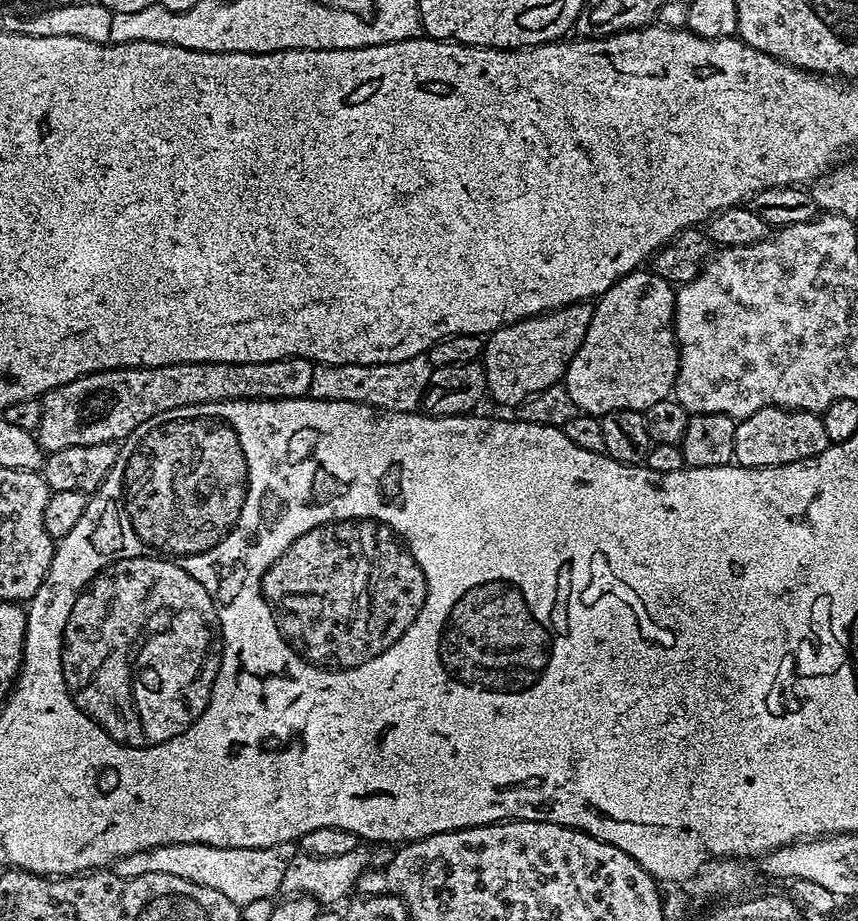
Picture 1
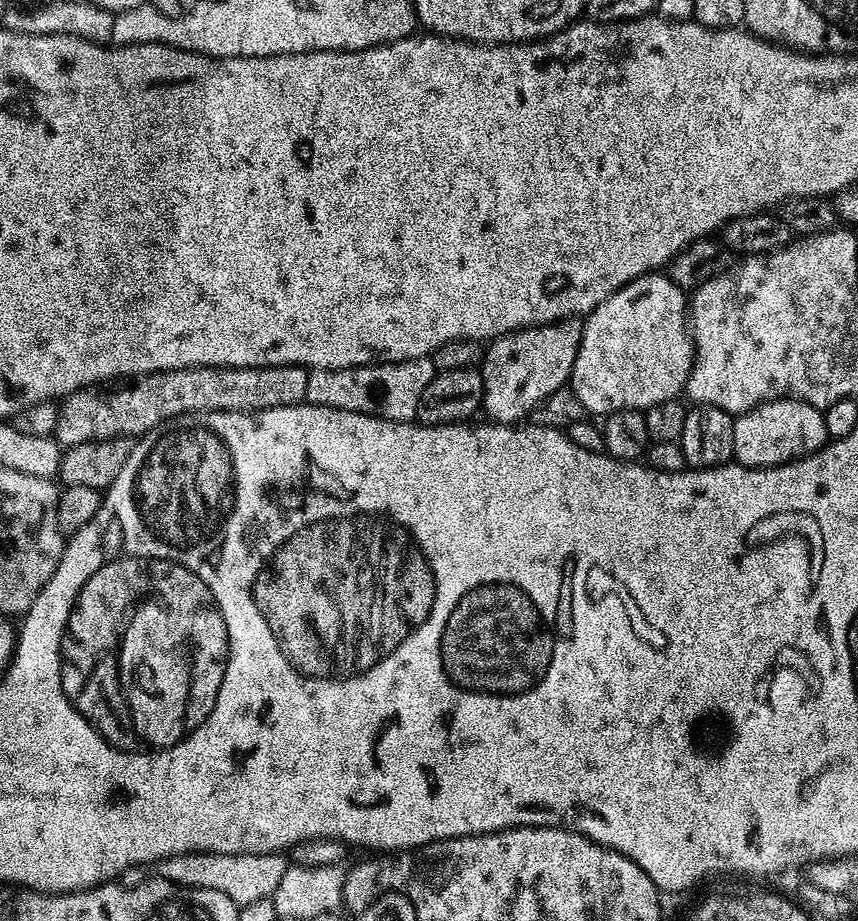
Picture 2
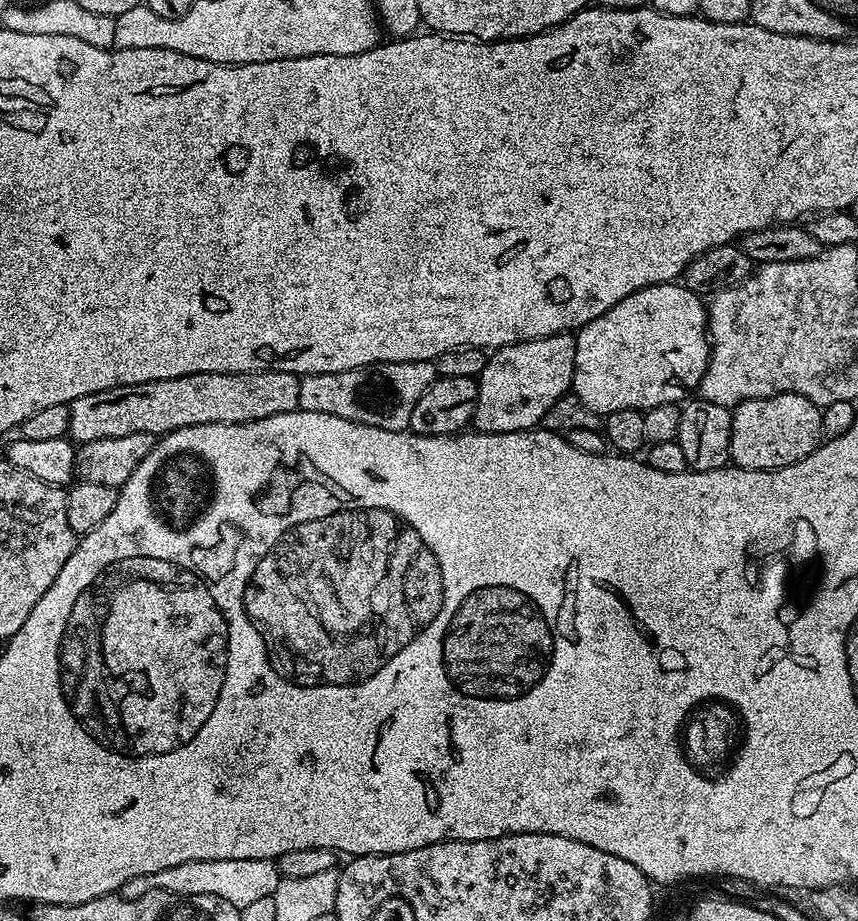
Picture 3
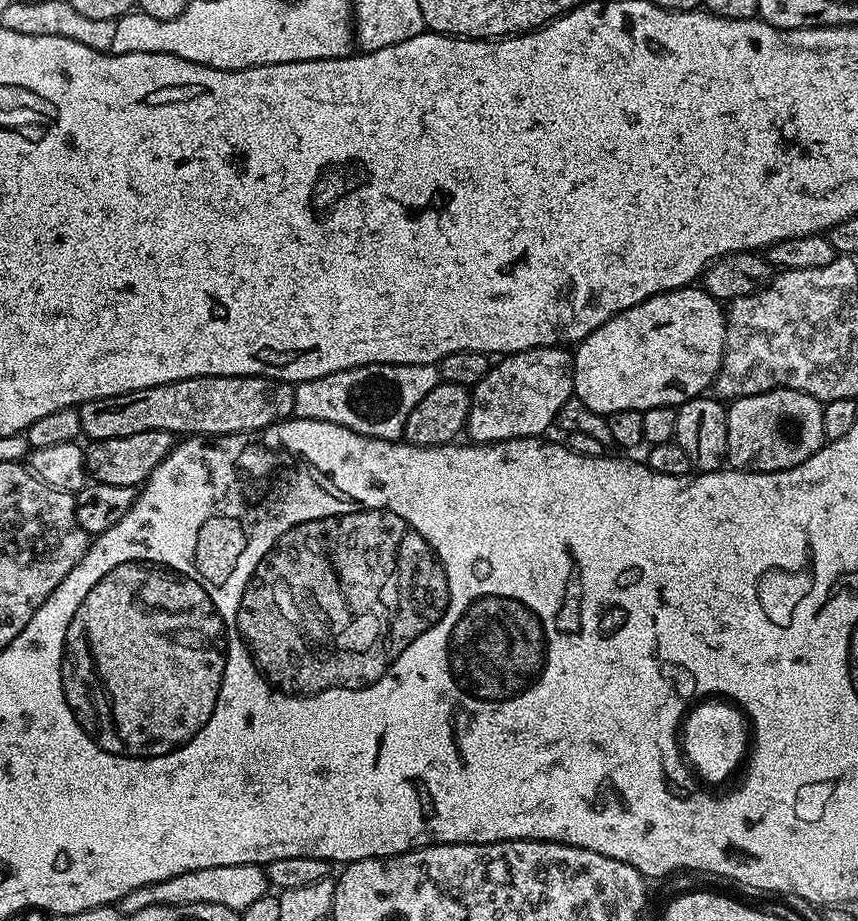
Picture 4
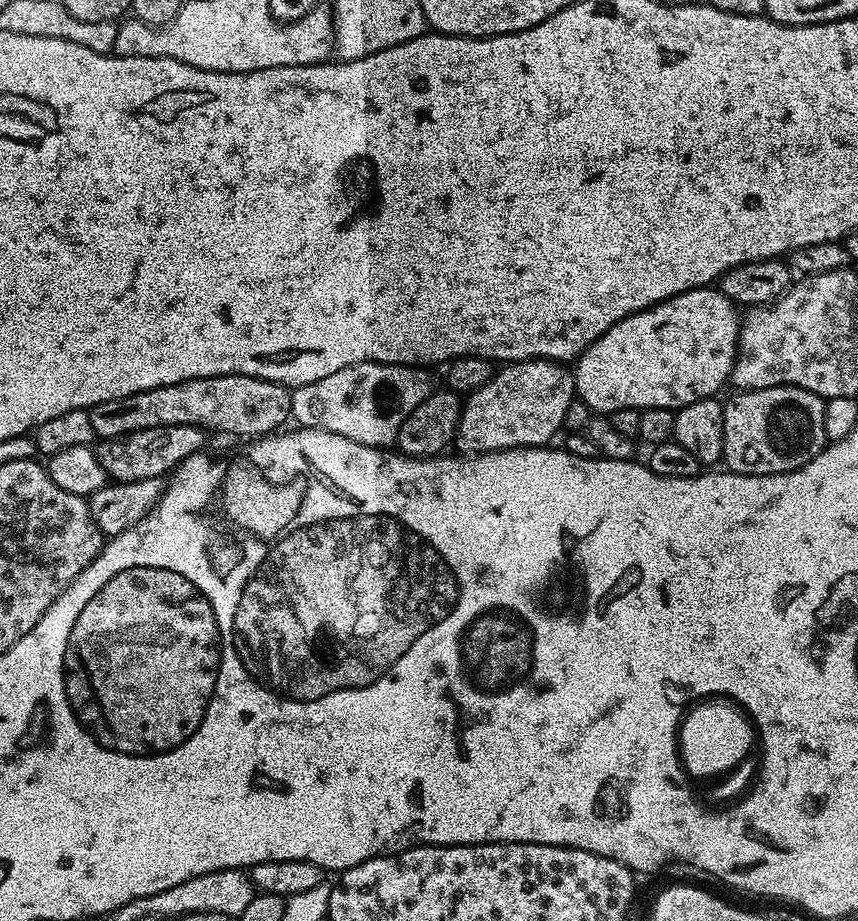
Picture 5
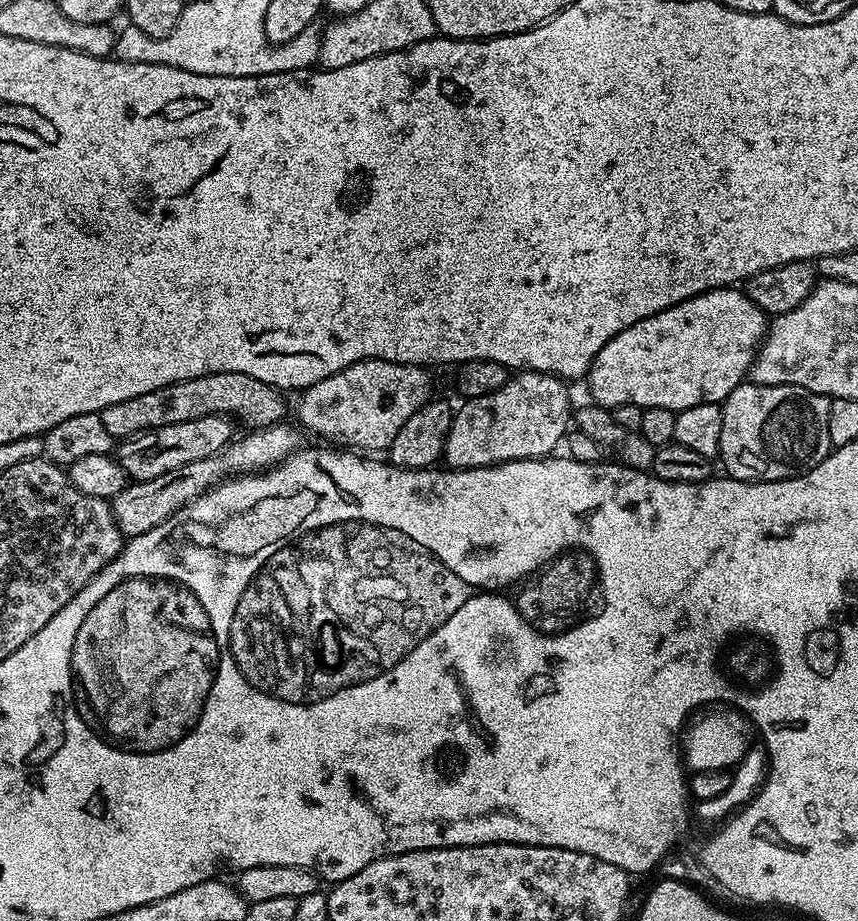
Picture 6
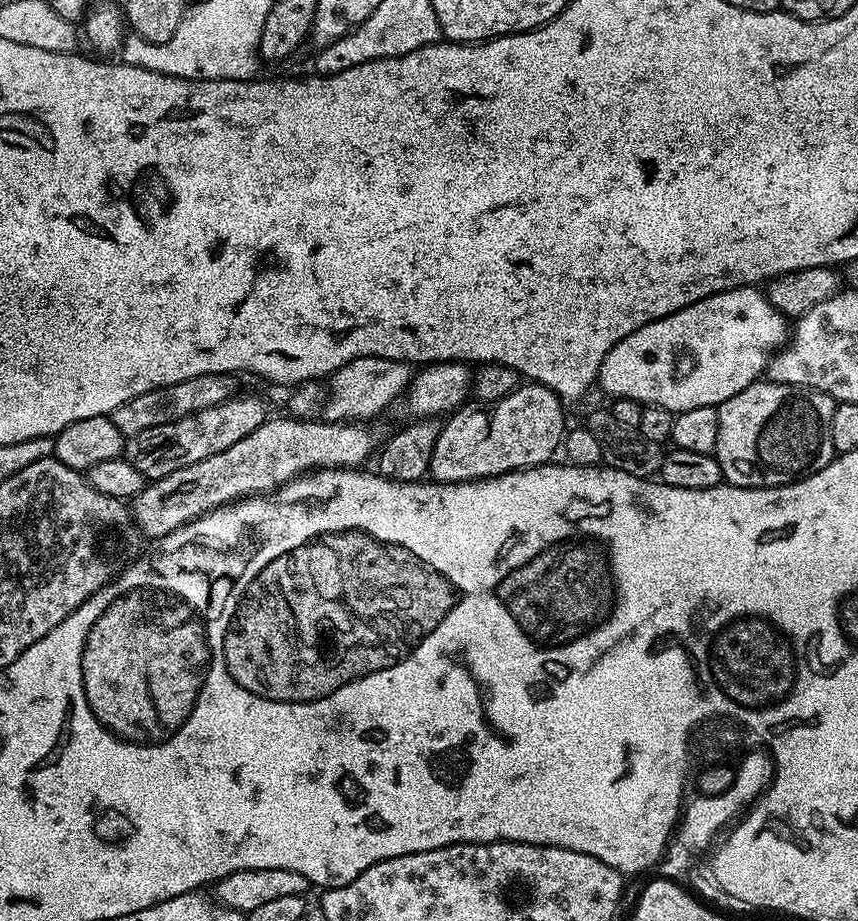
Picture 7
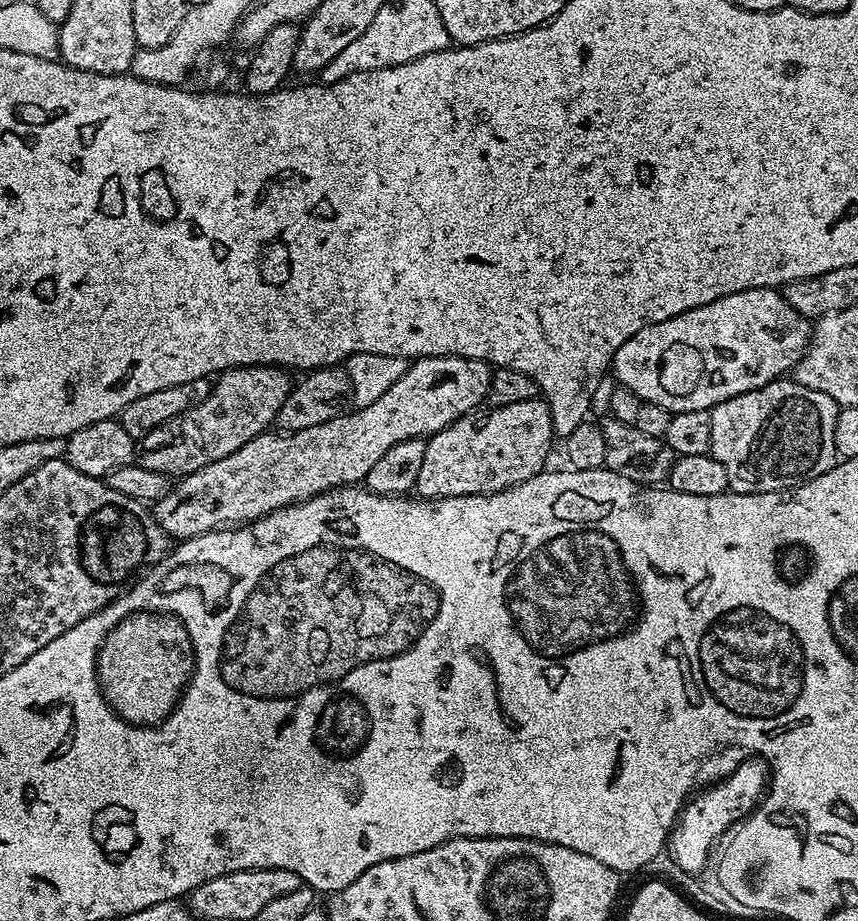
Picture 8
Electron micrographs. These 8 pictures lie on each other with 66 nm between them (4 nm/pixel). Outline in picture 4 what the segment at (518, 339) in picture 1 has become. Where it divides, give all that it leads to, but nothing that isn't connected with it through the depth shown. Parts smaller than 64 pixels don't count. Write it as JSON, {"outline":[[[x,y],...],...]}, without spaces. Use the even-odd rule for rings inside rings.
{"outline":[[[567,347],[535,348],[521,352],[507,353],[503,358],[489,367],[486,378],[471,389],[472,405],[466,425],[466,436],[473,444],[493,444],[514,438],[527,436],[543,437],[548,427],[556,424],[556,415],[562,410],[566,401],[573,399],[572,390],[572,357]]]}

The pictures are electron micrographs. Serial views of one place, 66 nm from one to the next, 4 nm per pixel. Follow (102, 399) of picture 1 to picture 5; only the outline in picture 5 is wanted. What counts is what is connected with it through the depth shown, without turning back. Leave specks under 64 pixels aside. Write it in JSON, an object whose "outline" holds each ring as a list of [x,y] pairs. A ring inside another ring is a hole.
{"outline":[[[211,376],[194,378],[139,392],[126,398],[96,404],[87,409],[90,422],[94,422],[97,437],[114,440],[151,428],[166,426],[198,426],[205,430],[229,432],[232,436],[259,438],[275,433],[292,420],[292,393],[287,386],[263,380],[257,376]]]}

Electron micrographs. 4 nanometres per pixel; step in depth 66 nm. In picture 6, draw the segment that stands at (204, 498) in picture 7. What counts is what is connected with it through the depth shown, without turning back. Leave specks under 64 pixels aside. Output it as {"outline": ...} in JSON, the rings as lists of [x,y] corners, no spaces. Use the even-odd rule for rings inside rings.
{"outline":[[[288,422],[272,424],[269,428],[248,430],[245,433],[245,436],[241,440],[240,437],[233,439],[227,448],[217,452],[215,456],[202,458],[198,462],[190,462],[190,466],[182,466],[178,470],[170,470],[170,474],[158,474],[158,478],[129,482],[122,490],[122,494],[118,494],[110,501],[112,517],[116,519],[116,524],[120,527],[121,536],[131,538],[154,530],[162,522],[169,520],[178,509],[185,508],[191,500],[197,500],[204,492],[215,488],[225,478],[236,478],[241,474],[260,474],[269,468],[275,468],[287,456],[291,456],[293,452],[297,451],[302,444],[302,441],[300,441],[300,434],[302,435],[301,429],[296,426],[291,428]]]}

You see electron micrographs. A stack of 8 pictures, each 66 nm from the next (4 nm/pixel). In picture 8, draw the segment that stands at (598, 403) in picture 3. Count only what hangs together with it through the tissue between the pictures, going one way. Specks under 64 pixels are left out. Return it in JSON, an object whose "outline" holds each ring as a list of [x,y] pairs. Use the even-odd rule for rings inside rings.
{"outline":[[[751,288],[750,290],[742,290],[738,294],[726,294],[726,298],[718,298],[714,302],[706,302],[706,306],[698,306],[694,310],[686,310],[674,318],[666,318],[666,322],[658,322],[638,330],[638,334],[626,338],[626,342],[622,342],[622,346],[618,346],[618,354],[614,354],[610,372],[613,377],[616,375],[615,383],[619,387],[626,390],[634,390],[634,394],[638,394],[640,400],[649,404],[666,406],[666,410],[670,413],[675,414],[686,410],[710,410],[738,394],[746,394],[750,390],[758,390],[770,382],[781,379],[785,374],[791,373],[795,369],[796,364],[803,359],[804,352],[807,351],[811,338],[812,324],[809,317],[798,314],[798,310],[794,310],[794,306],[790,306],[787,298],[777,289]]]}

